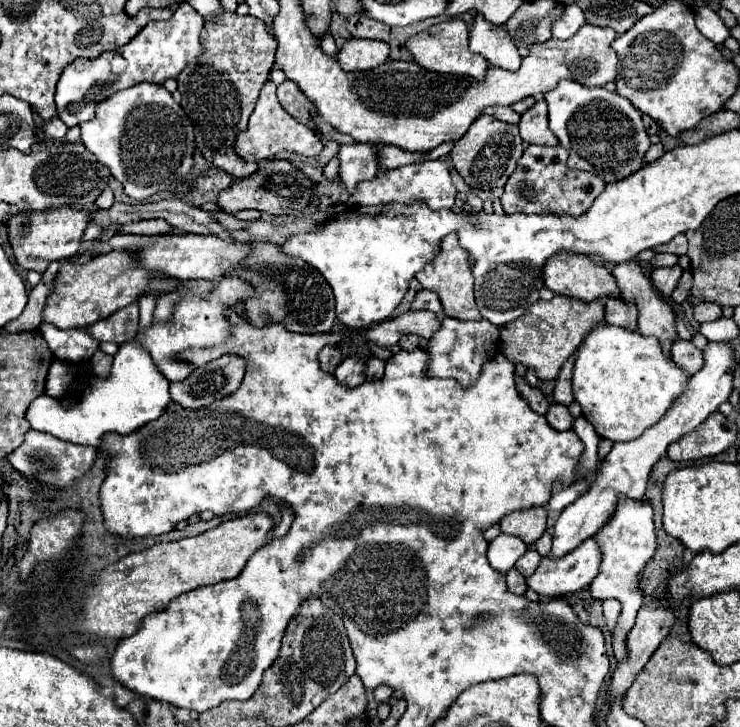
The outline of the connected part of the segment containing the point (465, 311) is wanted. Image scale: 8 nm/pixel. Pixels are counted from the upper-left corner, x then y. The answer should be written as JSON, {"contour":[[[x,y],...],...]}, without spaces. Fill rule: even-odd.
{"contour":[[[450,233],[442,239],[440,255],[424,271],[420,271],[416,275],[416,279],[422,285],[422,289],[438,293],[446,317],[454,317],[460,321],[482,319],[476,303],[474,303],[474,277],[472,277],[472,271],[468,265],[468,253],[458,245],[458,237],[454,233]]]}

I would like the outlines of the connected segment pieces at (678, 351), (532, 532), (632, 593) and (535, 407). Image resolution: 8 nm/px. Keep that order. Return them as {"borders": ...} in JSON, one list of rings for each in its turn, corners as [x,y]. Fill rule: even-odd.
{"borders":[[[[676,339],[672,345],[672,359],[674,363],[678,363],[678,367],[682,367],[682,371],[686,371],[686,375],[694,375],[696,371],[702,369],[704,359],[702,359],[702,351],[696,349],[690,341],[682,341]]],[[[532,507],[526,511],[510,513],[500,521],[500,529],[506,535],[520,537],[526,545],[534,545],[546,529],[546,511],[544,507]]],[[[622,497],[616,503],[614,513],[610,515],[608,523],[600,527],[594,535],[600,551],[602,551],[602,563],[600,563],[600,573],[590,585],[590,593],[596,599],[618,599],[622,603],[622,613],[618,617],[618,623],[614,627],[612,635],[612,647],[614,647],[614,657],[622,661],[626,657],[626,635],[630,633],[636,611],[640,609],[642,601],[642,591],[638,589],[638,575],[644,569],[644,565],[650,561],[656,549],[656,533],[654,533],[654,523],[652,523],[652,505],[646,501],[634,501]]],[[[516,377],[516,389],[518,389],[518,393],[522,395],[522,399],[526,399],[526,403],[530,405],[530,409],[532,409],[534,413],[546,415],[550,403],[546,401],[546,397],[542,395],[540,389],[530,387],[530,385],[526,383],[526,379],[520,379],[520,377]]]]}

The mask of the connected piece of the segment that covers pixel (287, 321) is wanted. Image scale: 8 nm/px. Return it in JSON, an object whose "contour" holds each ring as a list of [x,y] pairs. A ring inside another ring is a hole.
{"contour":[[[252,241],[252,255],[232,271],[232,275],[242,277],[244,281],[256,287],[256,295],[244,301],[248,321],[256,327],[266,327],[274,323],[284,323],[290,331],[298,333],[328,333],[336,321],[334,313],[334,295],[326,279],[302,259],[286,257],[278,245],[270,241]]]}

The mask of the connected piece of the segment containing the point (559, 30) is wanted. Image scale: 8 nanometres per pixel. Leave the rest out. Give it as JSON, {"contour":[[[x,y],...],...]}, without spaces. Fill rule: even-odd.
{"contour":[[[568,5],[562,11],[562,15],[552,23],[552,37],[554,39],[570,39],[584,23],[586,23],[586,19],[584,19],[582,9],[578,5]]]}

